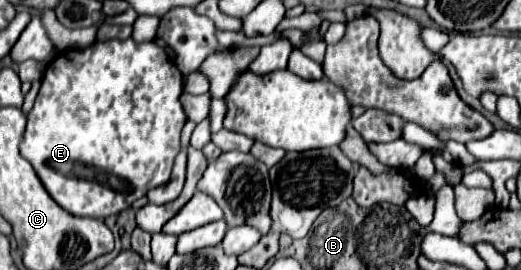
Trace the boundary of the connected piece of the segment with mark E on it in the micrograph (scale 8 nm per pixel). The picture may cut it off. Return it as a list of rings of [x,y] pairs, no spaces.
[[[133,38],[129,40],[109,40],[109,42],[95,42],[89,48],[83,50],[65,50],[61,52],[45,70],[45,76],[41,80],[41,90],[37,94],[35,106],[27,116],[27,130],[25,130],[25,140],[21,144],[21,156],[33,166],[37,172],[39,180],[47,188],[49,196],[67,212],[73,216],[89,216],[89,218],[107,218],[113,214],[119,214],[121,210],[129,208],[135,200],[143,198],[151,188],[157,188],[165,182],[169,182],[173,160],[179,154],[179,138],[181,138],[181,128],[185,124],[185,112],[179,102],[179,96],[183,92],[183,76],[177,70],[177,66],[167,58],[165,48],[161,48],[155,42],[141,42],[135,44]]]

